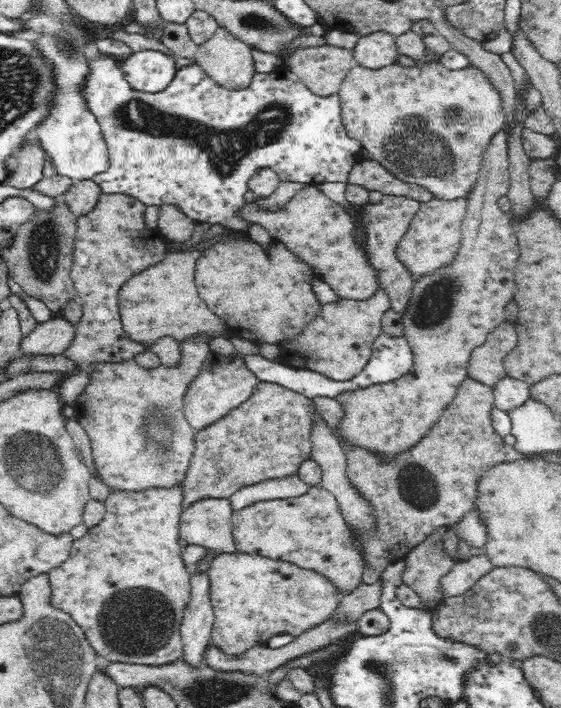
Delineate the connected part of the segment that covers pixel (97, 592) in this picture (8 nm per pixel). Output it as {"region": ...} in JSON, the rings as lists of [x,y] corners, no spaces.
{"region":[[[180,486],[108,498],[108,512],[104,518],[89,527],[85,535],[75,539],[70,558],[50,574],[50,580],[54,582],[55,606],[70,614],[85,631],[90,645],[111,664],[160,666],[183,656],[181,621],[190,598],[190,568],[184,565],[178,545],[180,501]]]}

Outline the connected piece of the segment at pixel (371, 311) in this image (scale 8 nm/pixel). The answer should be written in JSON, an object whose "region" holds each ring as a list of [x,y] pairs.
{"region":[[[383,290],[374,298],[362,302],[342,300],[342,304],[338,306],[324,304],[322,314],[306,326],[304,334],[294,342],[295,346],[286,346],[283,349],[283,357],[296,368],[310,368],[334,382],[350,382],[366,364],[370,356],[370,345],[374,342],[377,332],[382,329],[382,314],[388,307],[389,300]]]}

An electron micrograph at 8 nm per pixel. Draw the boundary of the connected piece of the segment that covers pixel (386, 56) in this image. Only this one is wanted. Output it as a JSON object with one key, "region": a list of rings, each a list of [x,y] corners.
{"region":[[[378,32],[359,37],[356,46],[351,48],[351,55],[357,66],[368,70],[380,70],[394,63],[399,52],[394,36]]]}

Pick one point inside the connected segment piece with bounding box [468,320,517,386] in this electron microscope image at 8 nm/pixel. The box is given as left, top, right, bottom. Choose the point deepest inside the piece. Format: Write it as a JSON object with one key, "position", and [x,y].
{"position":[485,366]}

